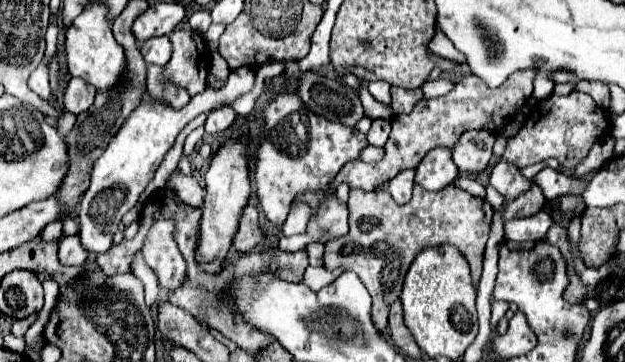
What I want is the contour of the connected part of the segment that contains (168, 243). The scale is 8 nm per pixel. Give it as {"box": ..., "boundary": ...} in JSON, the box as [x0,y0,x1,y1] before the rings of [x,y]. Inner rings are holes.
{"box":[143,226,187,300],"boundary":[[[171,226],[153,228],[153,232],[149,232],[149,244],[143,246],[143,258],[159,280],[163,300],[167,300],[173,290],[183,286],[187,278],[187,262],[183,260],[171,232]]]}

